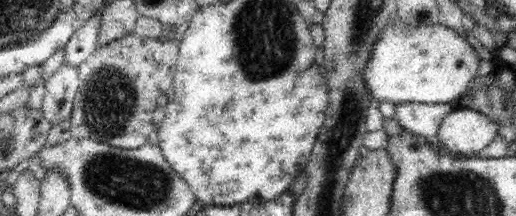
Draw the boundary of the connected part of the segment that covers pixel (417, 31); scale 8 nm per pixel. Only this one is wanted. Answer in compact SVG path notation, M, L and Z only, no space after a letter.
M398 21L379 35L363 74L373 102L452 104L478 77L479 61L481 58L475 48L449 27L440 24L409 26Z

